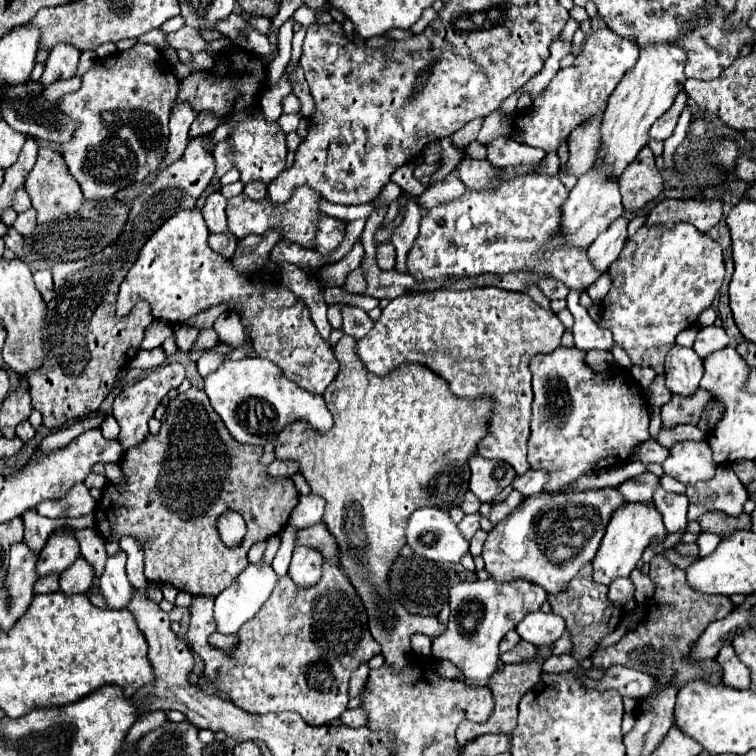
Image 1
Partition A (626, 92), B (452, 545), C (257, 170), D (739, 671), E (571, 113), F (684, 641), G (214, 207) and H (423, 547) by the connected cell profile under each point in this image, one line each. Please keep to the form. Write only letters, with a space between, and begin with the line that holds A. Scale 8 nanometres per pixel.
A
B H
C
D
E
F
G

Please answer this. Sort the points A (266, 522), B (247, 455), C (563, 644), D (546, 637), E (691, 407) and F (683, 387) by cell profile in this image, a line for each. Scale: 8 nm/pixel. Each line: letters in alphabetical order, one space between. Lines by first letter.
A B
C
D
E
F

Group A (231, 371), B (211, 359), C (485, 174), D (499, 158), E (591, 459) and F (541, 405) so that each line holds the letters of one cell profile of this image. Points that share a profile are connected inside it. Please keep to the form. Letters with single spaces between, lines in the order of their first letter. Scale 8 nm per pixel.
A
B
C
D
E F

